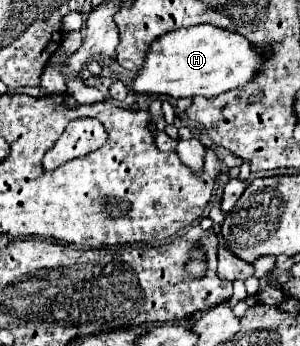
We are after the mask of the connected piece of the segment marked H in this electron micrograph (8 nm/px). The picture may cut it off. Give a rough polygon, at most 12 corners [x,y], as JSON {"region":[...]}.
{"region":[[202,24],[156,38],[132,88],[218,96],[244,86],[262,54]]}

